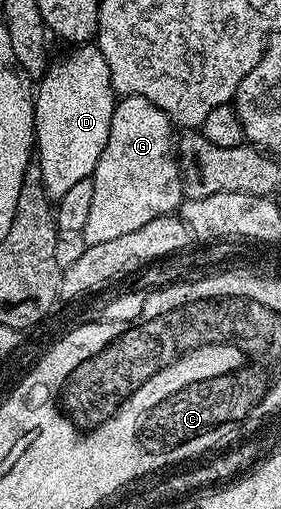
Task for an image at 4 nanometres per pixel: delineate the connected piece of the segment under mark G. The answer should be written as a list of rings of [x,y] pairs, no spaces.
[[[124,96],[118,101],[113,110],[113,118],[109,126],[109,142],[105,142],[105,150],[101,150],[101,158],[95,167],[95,173],[90,176],[93,182],[93,202],[89,209],[89,218],[85,221],[83,227],[83,237],[85,242],[89,244],[96,244],[97,242],[110,242],[112,238],[118,238],[124,234],[133,234],[133,230],[139,229],[141,226],[146,226],[148,222],[153,222],[153,218],[161,218],[162,216],[169,216],[174,213],[177,208],[182,205],[185,197],[183,195],[183,173],[179,170],[178,159],[173,152],[173,136],[171,140],[171,131],[173,125],[171,120],[161,111],[157,106],[153,106],[153,102],[149,102],[149,98],[141,98],[140,96]]]

